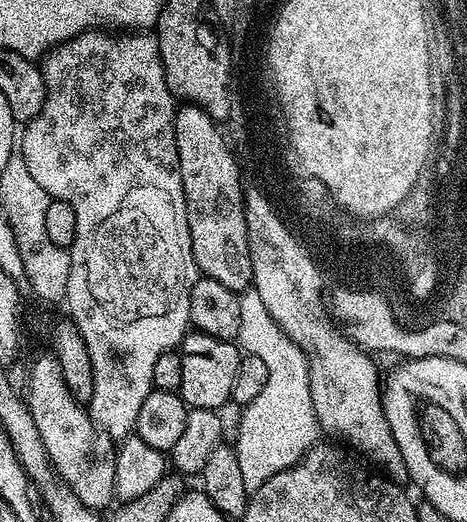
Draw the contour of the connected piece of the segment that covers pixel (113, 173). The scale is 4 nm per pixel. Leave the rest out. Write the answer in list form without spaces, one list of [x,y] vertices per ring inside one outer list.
[[[88,31],[86,33],[79,33],[76,37],[71,37],[64,41],[62,45],[56,45],[55,48],[47,50],[45,56],[41,61],[41,68],[43,71],[43,78],[45,79],[45,87],[47,88],[47,98],[43,104],[43,110],[38,113],[31,121],[26,122],[21,129],[21,154],[29,172],[37,183],[44,188],[49,197],[69,203],[73,207],[73,215],[77,215],[77,235],[75,242],[71,244],[71,270],[69,271],[69,281],[67,285],[67,295],[65,298],[65,306],[69,312],[70,320],[75,322],[75,326],[79,328],[79,334],[83,337],[85,347],[89,351],[89,359],[93,363],[93,371],[91,372],[91,386],[93,387],[93,395],[89,399],[89,412],[91,420],[94,421],[96,429],[100,433],[106,435],[111,439],[122,439],[132,432],[137,423],[137,411],[141,411],[141,403],[145,403],[145,399],[151,393],[153,388],[153,366],[157,363],[157,359],[161,359],[161,355],[178,350],[183,344],[184,337],[189,332],[191,325],[191,316],[189,315],[189,299],[193,295],[193,287],[200,279],[200,271],[197,263],[193,259],[193,243],[191,242],[191,232],[189,231],[189,215],[187,214],[187,204],[185,203],[185,191],[181,183],[181,171],[179,170],[179,160],[177,159],[177,143],[175,142],[175,111],[177,108],[176,98],[172,97],[167,80],[165,79],[165,71],[161,63],[161,55],[159,54],[159,42],[155,40],[154,36],[147,31],[131,31],[126,35],[119,35],[123,37],[110,37],[110,32],[107,31]]]

